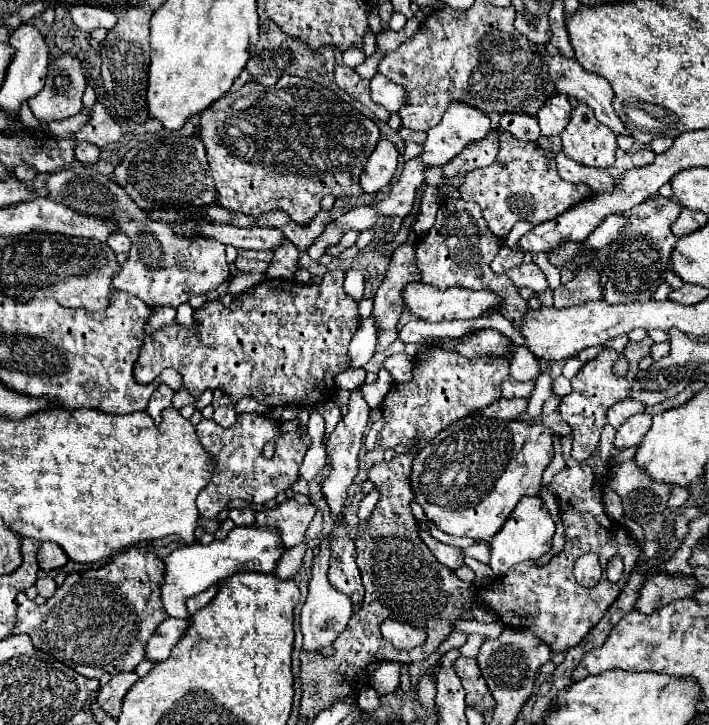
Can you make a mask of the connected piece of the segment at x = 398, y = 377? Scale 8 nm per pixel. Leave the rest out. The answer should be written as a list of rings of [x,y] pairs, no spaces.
[[[397,353],[397,355],[391,355],[385,359],[383,367],[391,373],[393,381],[397,383],[407,383],[411,381],[411,367],[413,367],[413,359],[409,353]]]

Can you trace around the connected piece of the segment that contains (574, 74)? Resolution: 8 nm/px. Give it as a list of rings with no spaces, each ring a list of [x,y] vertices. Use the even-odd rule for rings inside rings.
[[[537,51],[537,55],[539,55],[541,61],[549,67],[549,73],[551,73],[551,79],[555,81],[557,91],[565,93],[567,97],[575,97],[579,103],[589,105],[589,107],[593,109],[597,121],[601,121],[603,125],[607,125],[613,133],[617,133],[617,135],[627,135],[621,119],[615,115],[615,111],[613,111],[613,107],[611,107],[613,89],[611,89],[611,85],[609,85],[603,77],[585,71],[575,59],[565,59],[565,57],[559,57],[559,55],[543,55],[543,53],[539,53],[539,51]]]

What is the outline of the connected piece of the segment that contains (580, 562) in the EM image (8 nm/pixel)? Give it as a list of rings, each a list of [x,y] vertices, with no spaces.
[[[593,553],[579,557],[574,563],[574,576],[579,585],[594,587],[601,579],[601,565]]]

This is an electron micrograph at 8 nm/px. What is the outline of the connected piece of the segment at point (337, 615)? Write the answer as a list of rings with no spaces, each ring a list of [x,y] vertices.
[[[331,535],[321,537],[319,541],[319,555],[315,557],[313,563],[313,579],[309,583],[309,595],[307,601],[301,609],[301,631],[303,631],[303,649],[311,651],[311,653],[319,653],[323,647],[333,645],[333,641],[337,639],[337,635],[347,627],[347,621],[351,619],[353,611],[351,611],[351,599],[339,591],[335,591],[331,587],[331,583],[327,581],[327,569],[329,569],[329,543],[331,543]]]

